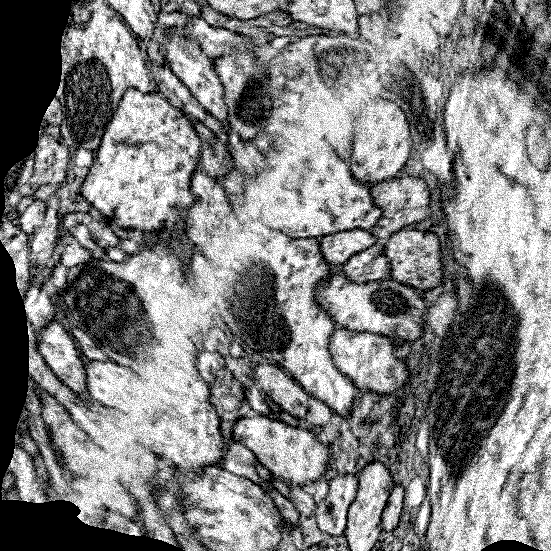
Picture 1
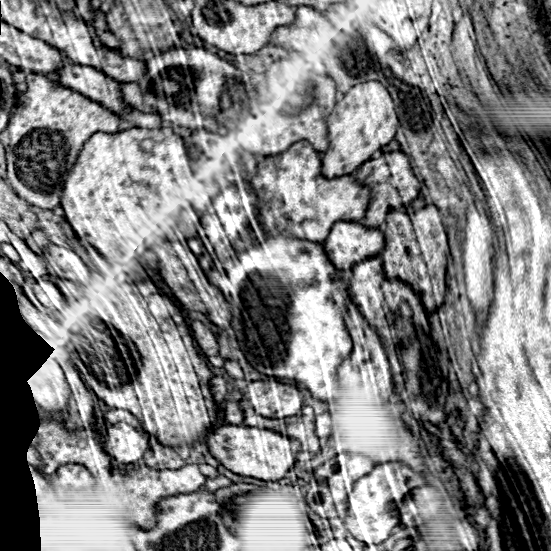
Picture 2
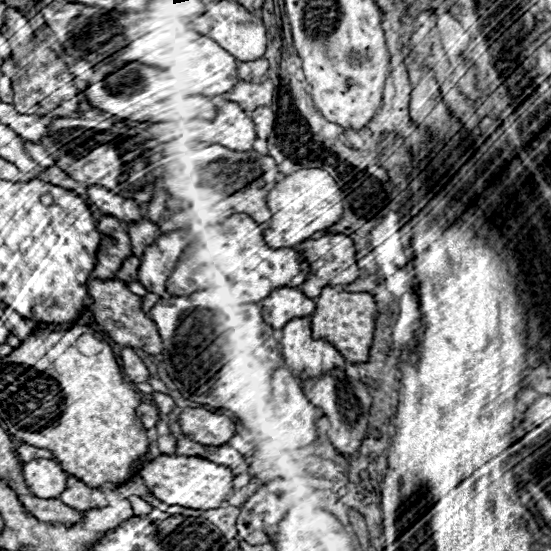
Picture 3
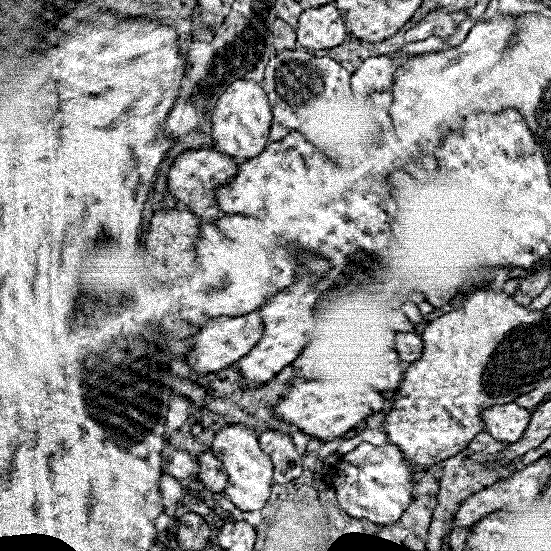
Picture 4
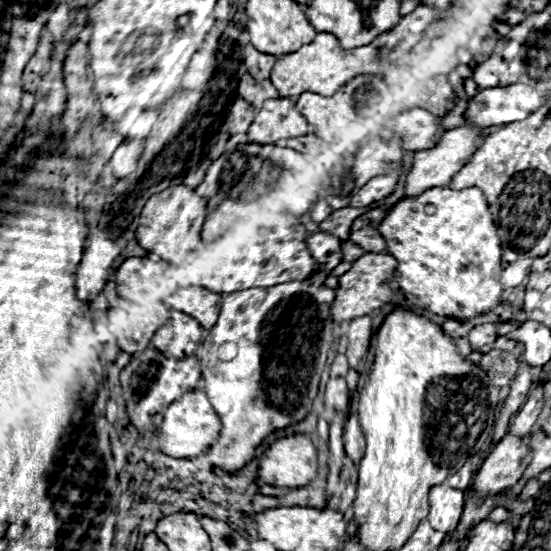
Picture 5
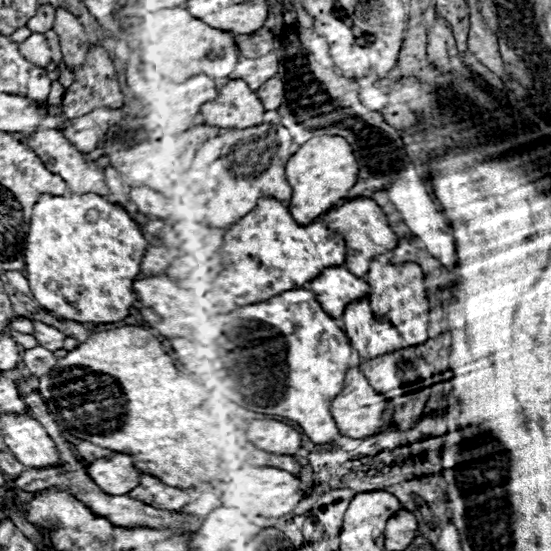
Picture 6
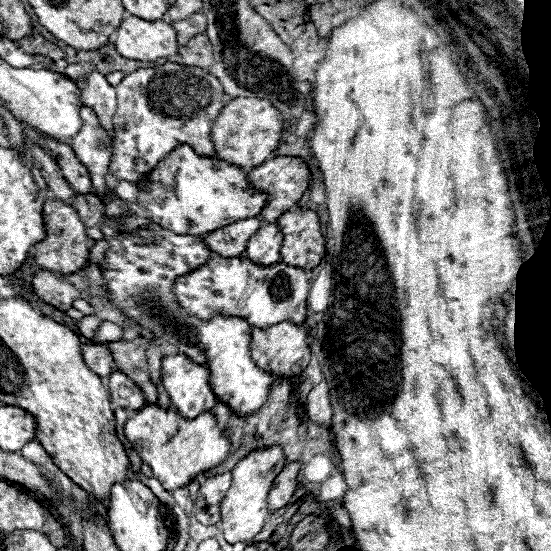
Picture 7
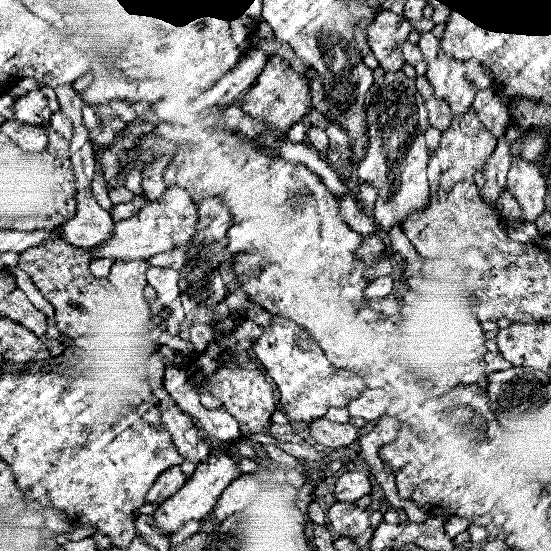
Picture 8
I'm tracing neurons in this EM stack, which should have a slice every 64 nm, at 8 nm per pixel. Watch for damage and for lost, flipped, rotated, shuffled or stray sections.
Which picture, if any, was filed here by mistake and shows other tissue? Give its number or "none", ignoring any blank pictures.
8

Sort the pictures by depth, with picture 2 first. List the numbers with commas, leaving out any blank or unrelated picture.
2, 3, 6, 5, 1, 4, 7

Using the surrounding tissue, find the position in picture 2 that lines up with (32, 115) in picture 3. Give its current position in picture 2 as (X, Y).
(139, 58)

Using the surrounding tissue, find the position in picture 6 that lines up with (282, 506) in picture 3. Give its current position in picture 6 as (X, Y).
(337, 510)

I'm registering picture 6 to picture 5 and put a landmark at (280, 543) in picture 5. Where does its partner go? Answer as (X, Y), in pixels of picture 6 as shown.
(291, 505)

